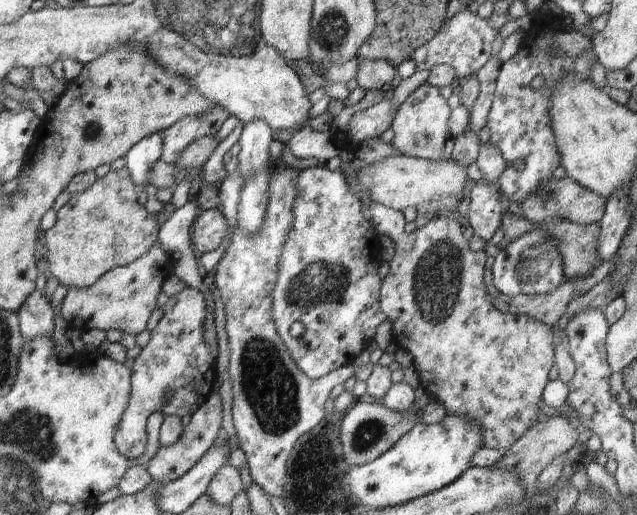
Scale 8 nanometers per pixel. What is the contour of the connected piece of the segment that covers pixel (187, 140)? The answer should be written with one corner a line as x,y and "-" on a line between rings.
215,105
210,112
202,116
180,118
178,122
164,130
161,159
168,164
176,164
188,144
192,144
198,138
215,135
229,116
226,109

